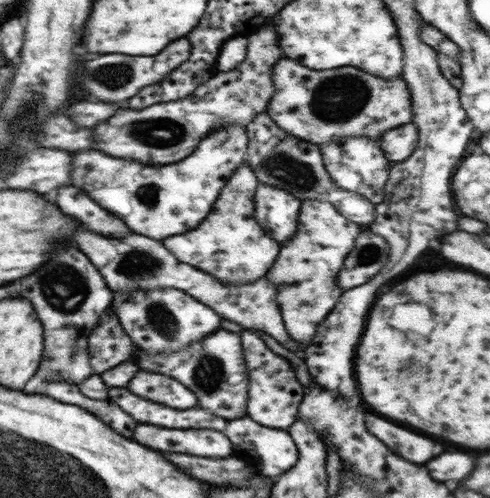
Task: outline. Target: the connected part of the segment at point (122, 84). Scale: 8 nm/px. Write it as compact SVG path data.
M180 38L172 44L168 44L160 54L156 56L124 56L124 54L106 54L100 56L96 60L88 60L82 64L80 68L80 86L96 96L98 100L104 102L120 102L126 98L132 98L134 94L138 94L138 90L142 90L148 84L156 84L160 80L164 80L174 68L178 68L190 54L190 46L186 42L186 38Z

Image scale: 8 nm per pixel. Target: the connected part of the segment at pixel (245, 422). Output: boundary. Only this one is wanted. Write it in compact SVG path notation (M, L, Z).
M238 418L234 422L228 422L226 436L232 440L234 456L244 458L248 462L248 466L254 466L258 472L266 474L267 478L278 478L282 473L290 470L299 459L299 452L288 432L260 426L258 422L250 420L250 418Z

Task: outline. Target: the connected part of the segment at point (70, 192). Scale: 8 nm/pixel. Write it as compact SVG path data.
M64 186L56 190L54 202L62 208L62 212L74 216L92 232L114 236L114 238L124 234L124 222L120 222L116 216L108 214L104 208L94 204L86 194L82 194L74 186Z

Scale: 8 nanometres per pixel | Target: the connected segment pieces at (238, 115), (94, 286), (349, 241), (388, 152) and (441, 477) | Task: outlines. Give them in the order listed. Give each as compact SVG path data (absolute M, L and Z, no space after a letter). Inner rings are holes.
M271 18L256 33L247 36L247 55L234 70L214 73L206 84L183 99L158 103L142 110L120 110L114 118L94 128L98 150L118 156L140 160L144 164L166 165L182 160L197 149L202 136L228 124L245 127L258 114L266 113L274 96L272 66L282 58L276 25ZM208 90L208 92L206 92ZM172 124L184 126L172 126ZM136 136L136 140L134 140Z
M70 246L66 250L58 250L58 254L46 266L38 268L32 276L26 276L24 280L20 280L20 284L22 284L20 296L28 298L34 304L36 314L42 320L44 327L44 356L35 376L44 382L58 382L58 378L60 378L62 382L82 384L88 376L92 376L88 338L98 326L106 308L110 308L110 304L112 304L112 292L108 290L104 278L100 276L100 272L90 264L90 260L80 250Z
M306 199L301 204L296 237L282 244L280 256L268 276L280 292L278 304L288 336L300 345L299 350L304 353L312 347L312 336L317 333L318 324L332 312L344 292L338 286L338 272L364 227L348 221L328 202Z
M412 123L384 132L378 138L384 156L395 164L407 160L418 146L418 130Z
M444 452L438 458L428 462L428 472L432 474L432 478L436 478L438 482L446 482L446 480L464 480L464 476L472 474L474 470L474 458L468 454L460 454L460 452Z

